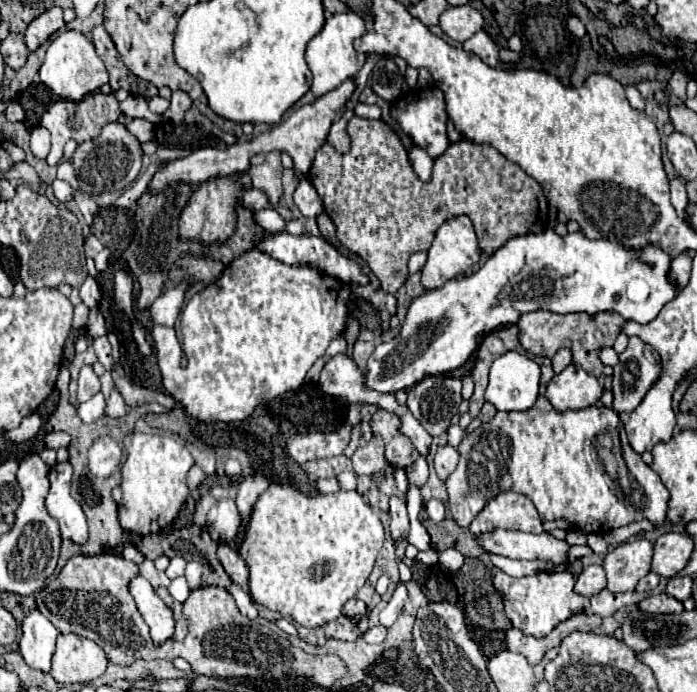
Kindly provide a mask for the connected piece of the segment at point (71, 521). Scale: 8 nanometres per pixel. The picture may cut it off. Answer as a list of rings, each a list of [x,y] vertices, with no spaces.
[[[70,462],[56,464],[50,470],[50,492],[46,496],[46,512],[58,522],[62,538],[76,544],[86,544],[88,524],[80,504],[70,496],[72,466]]]

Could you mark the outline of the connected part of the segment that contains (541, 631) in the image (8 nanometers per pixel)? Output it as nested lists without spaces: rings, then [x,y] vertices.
[[[496,570],[492,574],[492,584],[500,592],[500,596],[506,600],[506,604],[518,614],[518,616],[508,616],[512,626],[534,638],[544,638],[560,622],[568,620],[574,614],[582,614],[590,606],[590,600],[586,596],[580,596],[572,590],[574,578],[568,570],[538,572],[532,576],[524,576],[524,578],[512,578],[512,576],[504,574],[502,570]]]

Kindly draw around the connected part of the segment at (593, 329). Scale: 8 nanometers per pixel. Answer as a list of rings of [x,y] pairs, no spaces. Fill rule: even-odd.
[[[528,312],[522,314],[518,320],[518,338],[520,344],[536,354],[536,356],[548,356],[552,358],[556,350],[570,348],[574,356],[574,364],[584,368],[588,374],[602,376],[602,362],[600,362],[600,350],[606,346],[612,346],[616,336],[620,334],[620,328],[624,324],[624,318],[620,314],[552,314],[552,312]]]

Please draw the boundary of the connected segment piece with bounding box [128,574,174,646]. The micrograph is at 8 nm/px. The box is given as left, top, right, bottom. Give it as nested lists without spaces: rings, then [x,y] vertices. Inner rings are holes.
[[[140,574],[130,580],[128,590],[138,606],[138,612],[150,626],[150,636],[152,636],[154,646],[164,644],[174,634],[172,610],[158,598],[150,582],[146,582],[146,578],[142,578]]]

